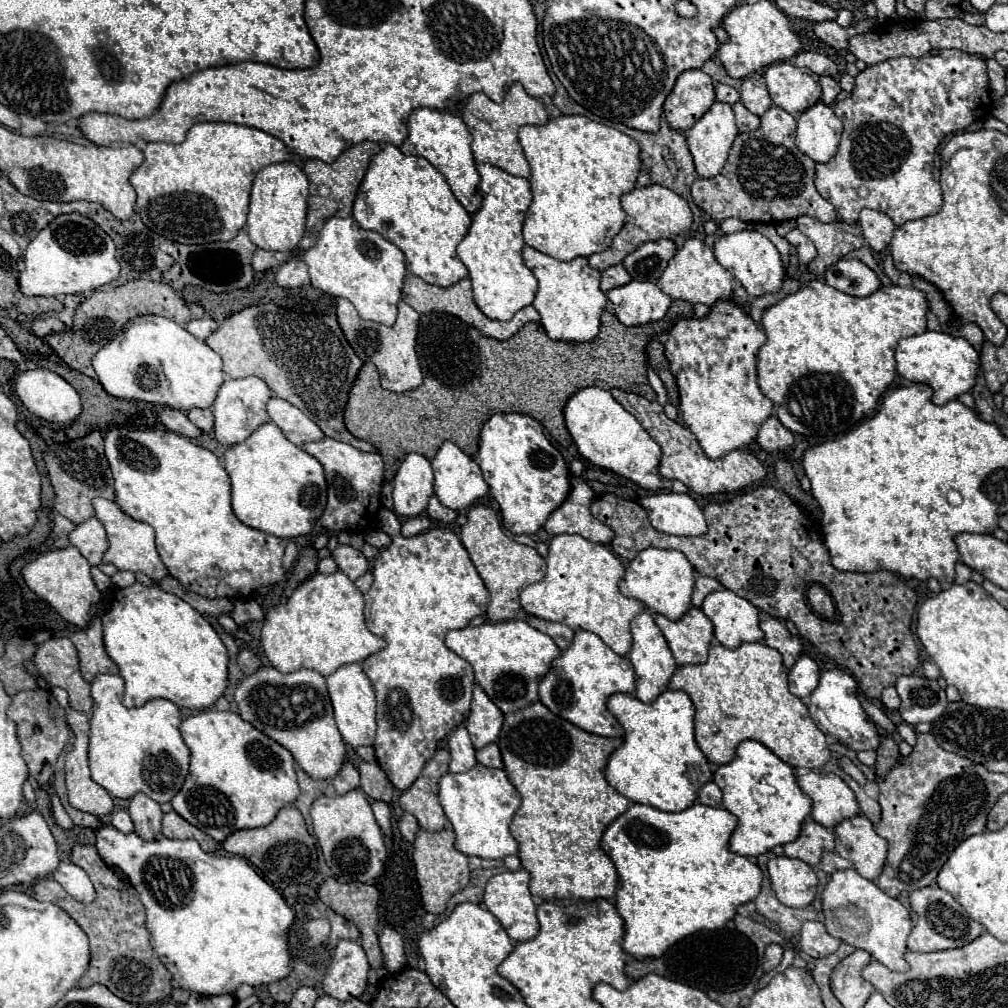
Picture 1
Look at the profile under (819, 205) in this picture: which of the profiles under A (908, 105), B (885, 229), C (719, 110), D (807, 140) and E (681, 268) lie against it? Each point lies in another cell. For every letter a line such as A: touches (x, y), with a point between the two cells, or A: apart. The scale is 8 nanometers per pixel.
A: touches (822, 195)
B: apart
C: touches (724, 164)
D: touches (798, 147)
E: apart

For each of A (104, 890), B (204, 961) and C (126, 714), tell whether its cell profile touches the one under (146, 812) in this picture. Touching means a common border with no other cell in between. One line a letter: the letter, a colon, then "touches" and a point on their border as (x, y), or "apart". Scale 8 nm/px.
A: apart
B: touches (145, 839)
C: touches (146, 795)

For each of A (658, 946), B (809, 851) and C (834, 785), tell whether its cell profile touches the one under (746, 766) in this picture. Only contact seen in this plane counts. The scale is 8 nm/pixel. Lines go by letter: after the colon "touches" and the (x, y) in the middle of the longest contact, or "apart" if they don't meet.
A: touches (732, 832)
B: touches (799, 833)
C: touches (806, 795)

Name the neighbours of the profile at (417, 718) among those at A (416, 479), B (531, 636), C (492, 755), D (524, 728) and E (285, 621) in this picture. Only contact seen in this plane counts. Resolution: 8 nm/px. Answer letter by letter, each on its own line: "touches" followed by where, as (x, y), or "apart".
A: touches (396, 514)
B: touches (457, 653)
C: apart
D: apart
E: touches (371, 632)

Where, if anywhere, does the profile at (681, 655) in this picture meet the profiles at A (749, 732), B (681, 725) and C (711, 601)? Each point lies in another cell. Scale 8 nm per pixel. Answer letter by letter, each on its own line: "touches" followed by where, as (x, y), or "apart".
A: touches (699, 663)
B: apart
C: touches (710, 621)

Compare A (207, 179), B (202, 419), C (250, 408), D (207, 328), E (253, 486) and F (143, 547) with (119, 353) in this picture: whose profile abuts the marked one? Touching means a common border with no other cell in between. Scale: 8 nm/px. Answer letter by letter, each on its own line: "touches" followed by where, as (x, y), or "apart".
A: apart
B: touches (198, 407)
C: touches (217, 393)
D: touches (193, 335)
E: apart
F: apart

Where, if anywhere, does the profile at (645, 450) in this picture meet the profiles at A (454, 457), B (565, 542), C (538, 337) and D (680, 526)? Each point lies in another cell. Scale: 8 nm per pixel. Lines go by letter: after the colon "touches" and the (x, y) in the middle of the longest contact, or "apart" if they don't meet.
A: apart
B: apart
C: touches (570, 398)
D: touches (670, 491)

